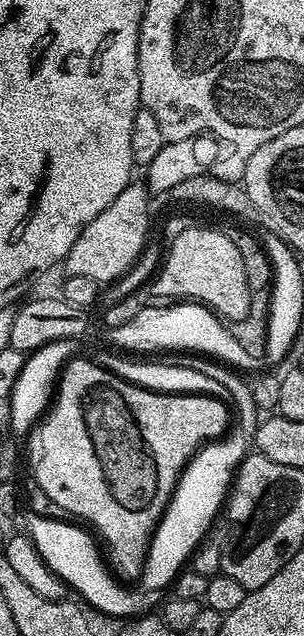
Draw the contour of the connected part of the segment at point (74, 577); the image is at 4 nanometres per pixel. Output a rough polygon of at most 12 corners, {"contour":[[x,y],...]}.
{"contour":[[31,514],[26,533],[92,611],[119,620],[120,583],[86,529]]}

